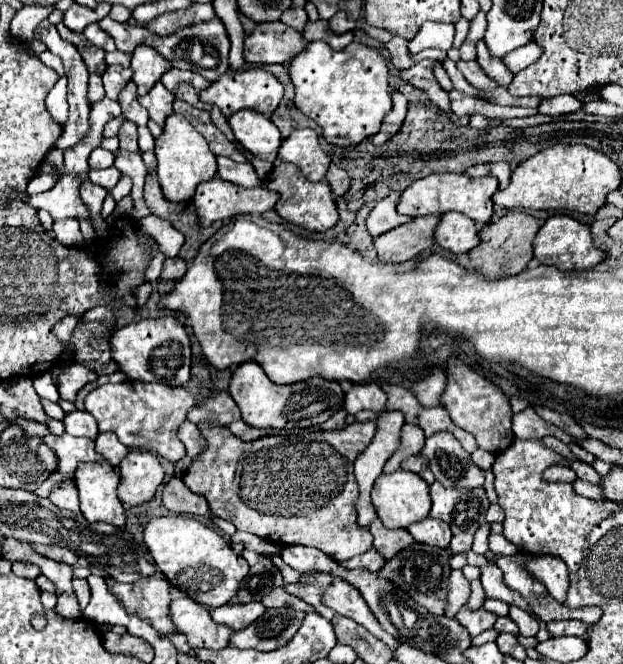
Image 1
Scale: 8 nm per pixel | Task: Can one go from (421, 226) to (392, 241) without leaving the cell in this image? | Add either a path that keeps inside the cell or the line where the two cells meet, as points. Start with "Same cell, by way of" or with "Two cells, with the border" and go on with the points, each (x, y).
Same cell, by way of (407, 237)

